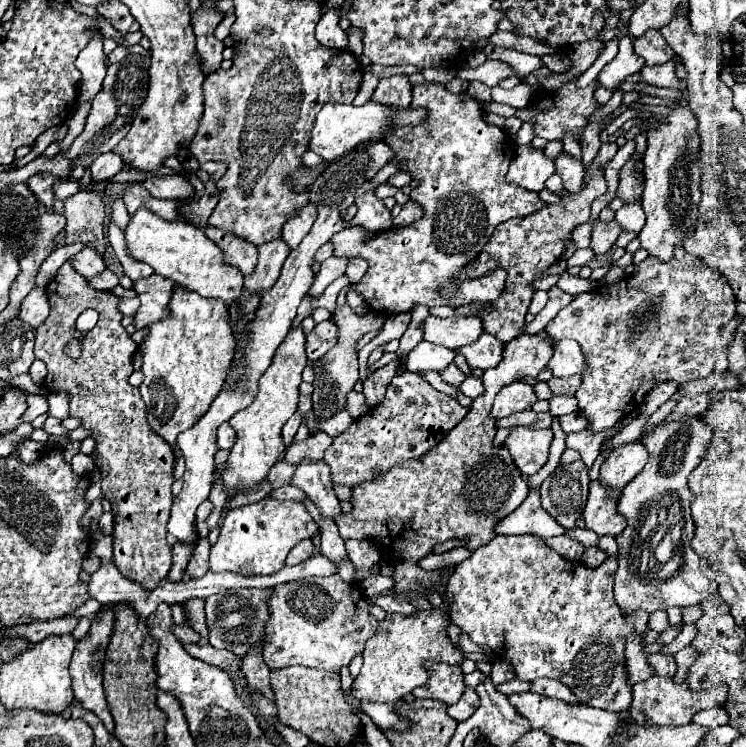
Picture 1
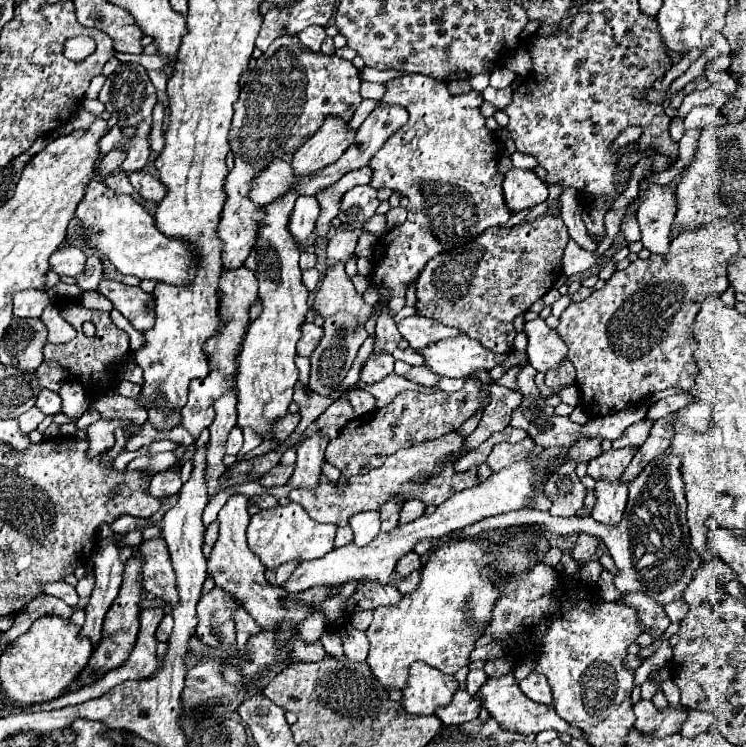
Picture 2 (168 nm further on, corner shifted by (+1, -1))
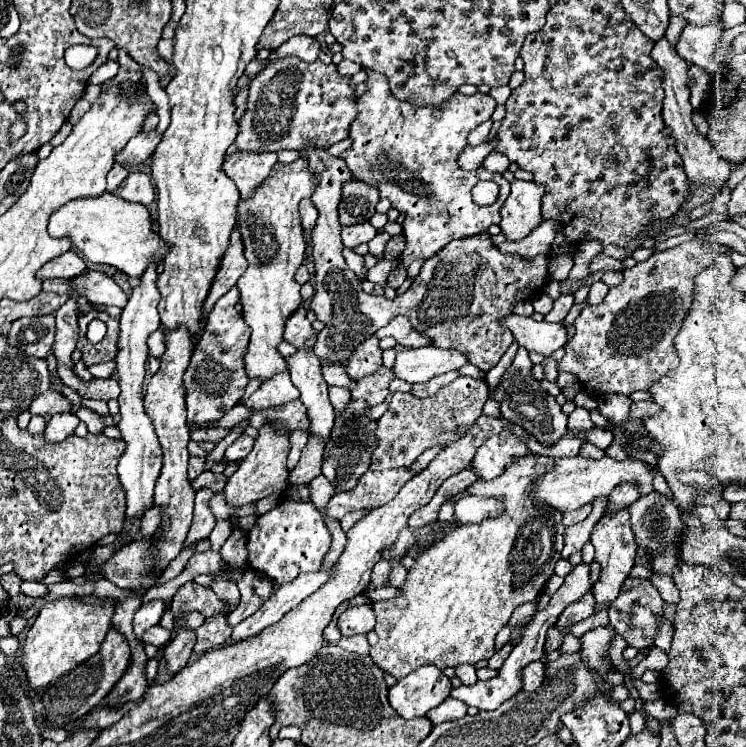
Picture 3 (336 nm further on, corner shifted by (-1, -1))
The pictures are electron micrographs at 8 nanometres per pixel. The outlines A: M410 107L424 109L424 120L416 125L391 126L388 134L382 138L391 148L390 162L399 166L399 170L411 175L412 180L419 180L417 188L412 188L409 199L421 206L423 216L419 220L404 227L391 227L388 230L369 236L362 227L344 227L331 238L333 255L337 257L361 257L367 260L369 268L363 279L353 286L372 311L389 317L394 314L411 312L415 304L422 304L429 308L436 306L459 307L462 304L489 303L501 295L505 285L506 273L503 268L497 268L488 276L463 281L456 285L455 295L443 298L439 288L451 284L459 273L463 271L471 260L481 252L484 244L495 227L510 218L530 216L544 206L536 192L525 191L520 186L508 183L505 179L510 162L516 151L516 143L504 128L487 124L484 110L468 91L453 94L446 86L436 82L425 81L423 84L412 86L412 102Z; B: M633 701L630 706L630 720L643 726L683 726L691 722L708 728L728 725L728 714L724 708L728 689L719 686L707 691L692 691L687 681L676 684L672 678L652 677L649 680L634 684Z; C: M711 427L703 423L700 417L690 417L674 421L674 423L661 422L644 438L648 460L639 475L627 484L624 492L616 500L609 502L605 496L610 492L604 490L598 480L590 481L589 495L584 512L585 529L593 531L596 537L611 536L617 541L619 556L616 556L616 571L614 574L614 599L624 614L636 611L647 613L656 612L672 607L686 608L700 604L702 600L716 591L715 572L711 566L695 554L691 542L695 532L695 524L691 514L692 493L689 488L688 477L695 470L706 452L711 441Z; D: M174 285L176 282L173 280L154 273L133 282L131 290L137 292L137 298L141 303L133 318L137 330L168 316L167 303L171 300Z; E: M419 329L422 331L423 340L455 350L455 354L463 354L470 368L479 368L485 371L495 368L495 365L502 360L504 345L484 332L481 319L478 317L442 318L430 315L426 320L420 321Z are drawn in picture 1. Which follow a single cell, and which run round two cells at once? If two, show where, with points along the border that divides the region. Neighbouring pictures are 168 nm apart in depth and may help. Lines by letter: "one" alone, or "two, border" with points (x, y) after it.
A: one
B: two, border (723, 706), (716, 705), (701, 709), (691, 718), (692, 721)
C: two, border (616, 502), (616, 511), (625, 521), (625, 527), (616, 538)
D: one
E: two, border (483, 330), (473, 341), (455, 350)

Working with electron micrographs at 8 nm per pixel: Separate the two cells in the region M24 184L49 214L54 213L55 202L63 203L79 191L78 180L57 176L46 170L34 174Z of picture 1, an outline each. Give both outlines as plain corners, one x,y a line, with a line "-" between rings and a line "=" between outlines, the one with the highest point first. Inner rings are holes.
45,170
34,174
24,183
28,191
36,196
36,201
44,206
49,214
54,213
54,205
57,202
55,192
53,192
53,184
59,180
64,180
64,177
=
69,177
64,180
59,180
53,184
53,192
55,192
55,198
57,202
63,203
64,200
76,194
79,191
78,180
71,180

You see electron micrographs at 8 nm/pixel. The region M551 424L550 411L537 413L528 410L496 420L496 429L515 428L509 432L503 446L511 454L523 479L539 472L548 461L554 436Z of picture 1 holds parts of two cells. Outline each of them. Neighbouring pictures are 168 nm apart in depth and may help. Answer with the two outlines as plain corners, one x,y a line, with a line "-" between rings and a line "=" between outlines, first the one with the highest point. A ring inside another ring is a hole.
533,410
517,412
515,415
509,415
503,419
496,420
496,429
528,427
539,429
550,428
552,424
552,415
550,411
544,413
533,412
=
515,427
515,430
509,432
503,446
511,454
515,467
523,479
536,474
545,466
553,436
550,428
536,430
528,427

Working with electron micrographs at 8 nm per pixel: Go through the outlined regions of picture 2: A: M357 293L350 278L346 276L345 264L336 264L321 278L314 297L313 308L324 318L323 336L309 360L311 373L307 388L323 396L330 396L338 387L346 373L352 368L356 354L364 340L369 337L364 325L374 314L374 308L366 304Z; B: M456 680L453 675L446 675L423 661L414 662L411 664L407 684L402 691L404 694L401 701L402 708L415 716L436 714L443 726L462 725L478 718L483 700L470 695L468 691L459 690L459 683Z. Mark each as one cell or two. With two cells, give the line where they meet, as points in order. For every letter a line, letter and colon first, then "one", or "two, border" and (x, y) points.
A: one
B: two, border (459, 690), (447, 704), (439, 708), (435, 713)

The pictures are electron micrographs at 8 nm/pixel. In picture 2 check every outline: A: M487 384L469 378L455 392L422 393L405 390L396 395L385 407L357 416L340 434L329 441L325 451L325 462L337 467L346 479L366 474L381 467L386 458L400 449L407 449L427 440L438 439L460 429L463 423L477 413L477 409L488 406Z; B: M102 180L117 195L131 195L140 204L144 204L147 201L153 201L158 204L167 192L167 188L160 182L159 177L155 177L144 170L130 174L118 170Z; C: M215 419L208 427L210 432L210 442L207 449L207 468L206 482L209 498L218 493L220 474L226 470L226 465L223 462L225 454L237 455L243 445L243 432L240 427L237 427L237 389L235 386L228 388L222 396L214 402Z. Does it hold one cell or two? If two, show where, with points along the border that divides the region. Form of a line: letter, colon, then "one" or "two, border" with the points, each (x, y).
A: one
B: two, border (129, 174), (129, 182), (145, 201)
C: two, border (236, 426), (229, 431), (226, 437), (224, 443), (225, 453)

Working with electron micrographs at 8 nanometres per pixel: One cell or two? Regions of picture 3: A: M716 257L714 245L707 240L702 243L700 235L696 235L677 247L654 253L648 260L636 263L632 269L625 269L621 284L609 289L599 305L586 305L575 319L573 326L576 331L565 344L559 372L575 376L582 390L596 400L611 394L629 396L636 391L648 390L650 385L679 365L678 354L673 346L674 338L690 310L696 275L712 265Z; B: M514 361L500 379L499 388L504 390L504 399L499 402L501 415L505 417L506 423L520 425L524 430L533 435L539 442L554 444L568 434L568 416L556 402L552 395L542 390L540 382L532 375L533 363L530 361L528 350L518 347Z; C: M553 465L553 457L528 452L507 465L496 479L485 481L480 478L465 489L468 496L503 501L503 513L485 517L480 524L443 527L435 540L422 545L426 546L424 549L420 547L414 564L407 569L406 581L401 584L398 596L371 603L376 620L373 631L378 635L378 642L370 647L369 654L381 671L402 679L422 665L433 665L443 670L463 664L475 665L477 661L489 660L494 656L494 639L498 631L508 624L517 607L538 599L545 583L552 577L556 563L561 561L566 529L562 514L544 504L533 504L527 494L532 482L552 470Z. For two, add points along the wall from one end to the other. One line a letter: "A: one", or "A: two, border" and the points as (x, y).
A: one
B: one
C: one

